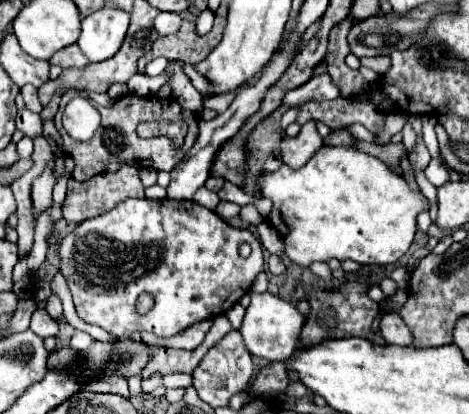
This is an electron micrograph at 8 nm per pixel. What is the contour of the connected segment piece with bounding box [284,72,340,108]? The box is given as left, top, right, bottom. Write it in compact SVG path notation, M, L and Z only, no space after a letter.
M320 74L314 76L312 80L308 80L308 84L288 92L288 96L284 96L284 106L292 108L292 106L300 106L308 100L334 100L340 96L340 86L332 82L330 74Z

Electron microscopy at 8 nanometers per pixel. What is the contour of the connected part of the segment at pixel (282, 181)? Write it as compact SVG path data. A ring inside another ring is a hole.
M324 146L300 170L282 166L258 182L262 194L274 202L268 222L284 236L288 258L300 266L330 258L394 264L414 240L418 214L430 210L430 200L410 188L402 174L370 154L340 146Z

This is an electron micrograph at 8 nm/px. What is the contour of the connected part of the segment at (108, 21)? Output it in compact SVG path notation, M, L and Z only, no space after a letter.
M106 6L82 18L82 36L78 44L90 62L104 62L120 50L128 24L128 12Z

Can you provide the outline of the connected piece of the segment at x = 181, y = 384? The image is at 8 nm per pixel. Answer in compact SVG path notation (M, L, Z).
M172 374L172 376L164 376L162 378L162 386L164 388L188 388L192 384L192 376L190 374Z

